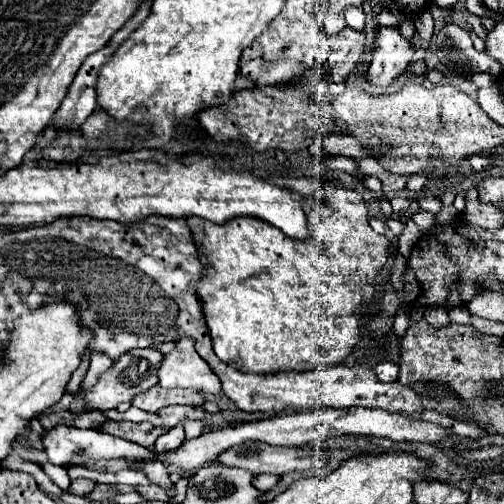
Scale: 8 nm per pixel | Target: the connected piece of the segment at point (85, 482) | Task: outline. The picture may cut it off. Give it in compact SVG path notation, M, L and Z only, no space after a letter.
M74 479L72 485L70 485L70 493L74 493L74 495L86 495L86 493L90 493L96 485L98 485L98 483L92 481L92 479Z

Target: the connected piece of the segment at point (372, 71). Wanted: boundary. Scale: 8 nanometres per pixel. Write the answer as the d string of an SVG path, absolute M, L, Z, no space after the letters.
M378 27L374 35L374 53L368 67L370 81L378 85L392 83L412 61L414 45L400 35L398 27Z

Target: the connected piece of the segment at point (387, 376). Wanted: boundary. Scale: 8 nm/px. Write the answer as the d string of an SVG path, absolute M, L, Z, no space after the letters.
M390 359L380 361L380 363L376 365L374 371L376 371L378 379L384 381L384 383L388 383L388 381L396 381L396 379L398 379L398 363L394 363L394 361L390 361Z

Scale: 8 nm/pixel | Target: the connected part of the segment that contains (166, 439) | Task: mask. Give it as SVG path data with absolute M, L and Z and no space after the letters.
M176 425L176 427L172 427L170 431L166 431L164 435L160 435L160 439L156 441L154 449L156 449L158 453L162 453L162 451L172 451L172 449L180 447L182 441L184 441L184 427L182 427L182 425Z

